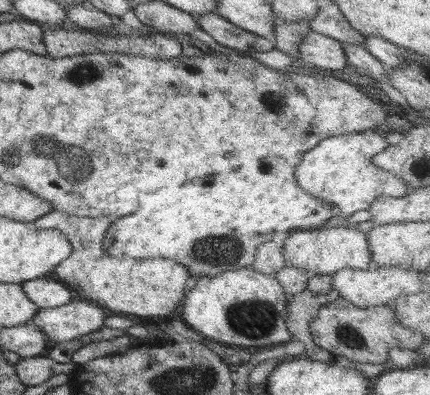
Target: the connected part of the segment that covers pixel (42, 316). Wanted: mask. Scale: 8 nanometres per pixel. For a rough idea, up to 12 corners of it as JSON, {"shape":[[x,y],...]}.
{"shape":[[74,298],[39,309],[36,324],[55,345],[98,331],[108,312]]}

